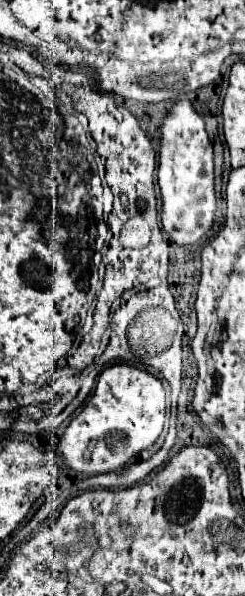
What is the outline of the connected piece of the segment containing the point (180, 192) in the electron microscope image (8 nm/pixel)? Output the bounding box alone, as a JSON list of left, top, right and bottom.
[157,100,215,246]

